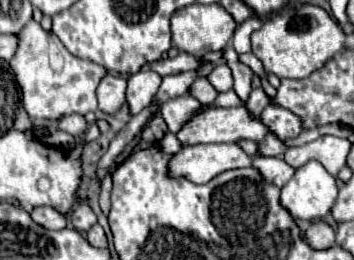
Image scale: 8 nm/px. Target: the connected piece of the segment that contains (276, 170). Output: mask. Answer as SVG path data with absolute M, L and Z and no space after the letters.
M254 157L252 165L262 173L262 177L268 183L274 183L278 187L284 187L292 179L292 175L296 173L296 169L290 167L280 157Z

